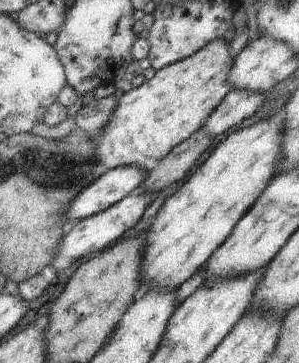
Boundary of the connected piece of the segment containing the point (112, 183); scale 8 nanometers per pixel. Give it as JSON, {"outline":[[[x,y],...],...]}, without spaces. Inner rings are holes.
{"outline":[[[117,167],[105,170],[99,179],[83,189],[77,199],[70,203],[67,219],[71,225],[78,220],[97,215],[139,189],[147,179],[149,169],[141,167]]]}

